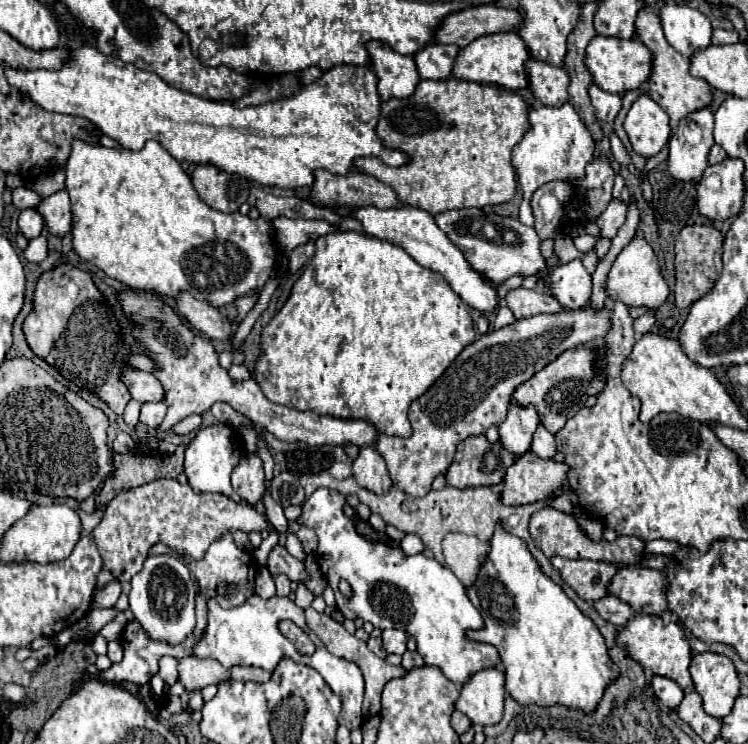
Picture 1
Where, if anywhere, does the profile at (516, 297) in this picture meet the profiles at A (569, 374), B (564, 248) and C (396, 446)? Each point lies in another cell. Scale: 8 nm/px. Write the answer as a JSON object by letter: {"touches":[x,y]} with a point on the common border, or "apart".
{"A":"apart","B":"apart","C":{"touches":[540,313]}}

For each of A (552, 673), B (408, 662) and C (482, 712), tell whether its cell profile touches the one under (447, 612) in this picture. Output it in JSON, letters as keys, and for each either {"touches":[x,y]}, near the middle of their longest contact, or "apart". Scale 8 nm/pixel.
{"A":{"touches":[480,628]},"B":{"touches":[421,656]},"C":{"touches":[478,671]}}

